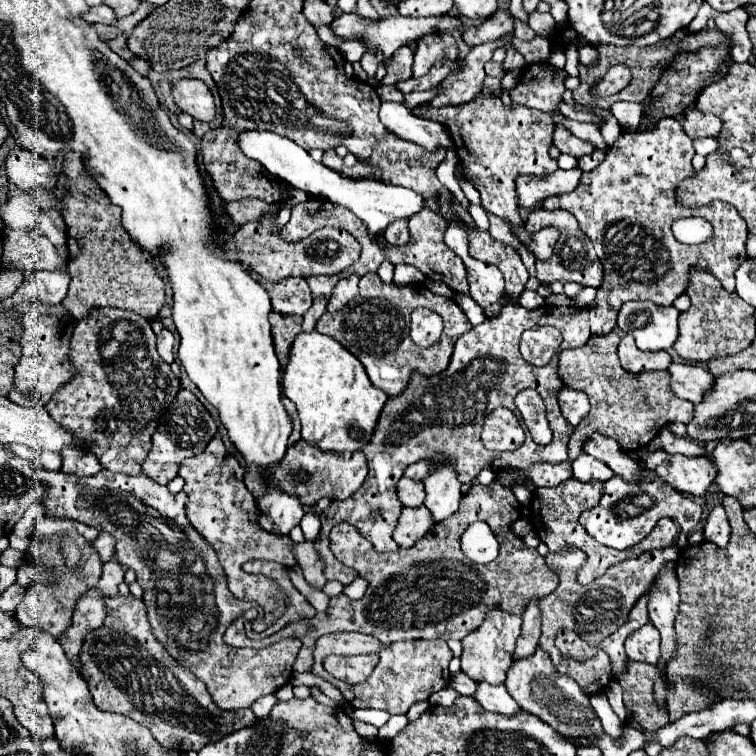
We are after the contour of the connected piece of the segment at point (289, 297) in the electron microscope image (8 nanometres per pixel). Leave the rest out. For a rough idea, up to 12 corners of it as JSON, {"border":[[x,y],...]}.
{"border":[[249,268],[267,290],[271,308],[305,314],[311,306],[305,278],[271,282]]}

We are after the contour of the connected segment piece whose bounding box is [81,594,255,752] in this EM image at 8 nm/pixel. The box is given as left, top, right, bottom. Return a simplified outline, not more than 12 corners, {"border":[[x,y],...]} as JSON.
{"border":[[107,598],[81,646],[99,710],[199,752],[255,722],[167,654],[143,600]]}

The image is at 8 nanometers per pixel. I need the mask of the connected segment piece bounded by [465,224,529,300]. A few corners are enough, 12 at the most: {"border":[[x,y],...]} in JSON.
{"border":[[467,224],[473,258],[505,274],[517,300],[529,278],[517,250]]}

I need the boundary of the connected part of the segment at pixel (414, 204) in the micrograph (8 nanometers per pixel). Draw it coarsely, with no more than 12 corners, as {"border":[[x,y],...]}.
{"border":[[241,130],[247,158],[353,210],[369,234],[425,208],[415,190],[343,178],[275,132]]}

